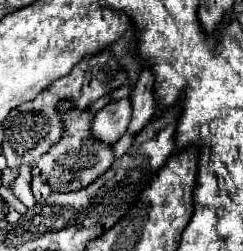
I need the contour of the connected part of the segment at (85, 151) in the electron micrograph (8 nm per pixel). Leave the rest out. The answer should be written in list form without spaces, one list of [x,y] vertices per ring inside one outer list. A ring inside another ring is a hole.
[[[59,101],[57,111],[63,117],[61,119],[63,121],[61,139],[45,155],[41,155],[37,159],[37,165],[35,165],[35,161],[29,165],[31,191],[33,191],[37,203],[43,203],[49,193],[77,191],[77,189],[91,185],[91,181],[101,177],[111,167],[111,163],[115,161],[113,147],[103,143],[103,141],[97,141],[91,135],[91,121],[93,121],[95,113],[91,113],[89,107],[87,109],[75,109],[75,105],[71,101]]]

